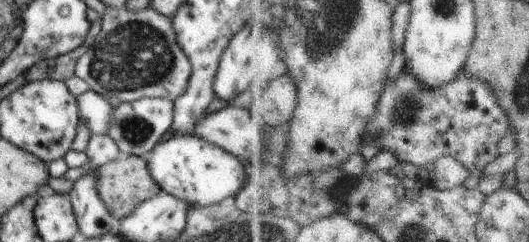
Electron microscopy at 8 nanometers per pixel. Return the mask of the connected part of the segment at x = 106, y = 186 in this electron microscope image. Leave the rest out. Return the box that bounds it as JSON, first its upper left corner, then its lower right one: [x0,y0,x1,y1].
[94,156,161,222]

